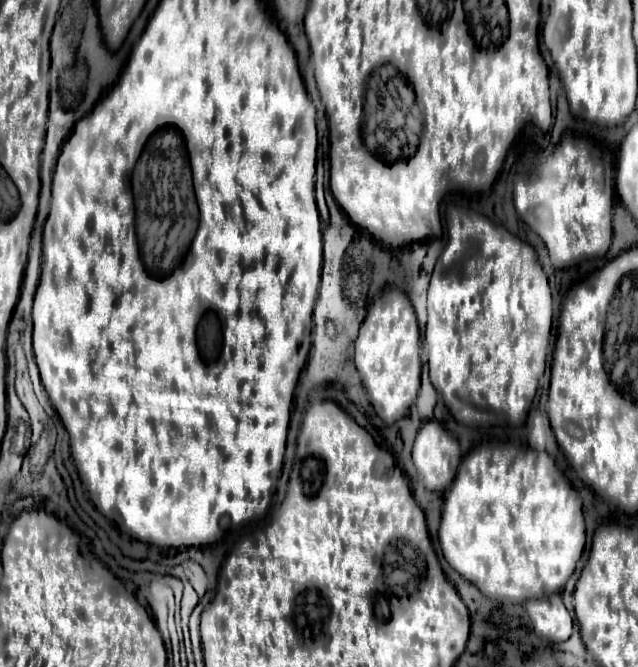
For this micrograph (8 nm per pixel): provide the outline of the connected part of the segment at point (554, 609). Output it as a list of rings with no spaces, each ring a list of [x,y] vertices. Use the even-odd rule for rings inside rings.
[[[560,594],[540,598],[540,600],[528,600],[526,612],[538,636],[550,642],[564,642],[570,638],[574,624]]]

